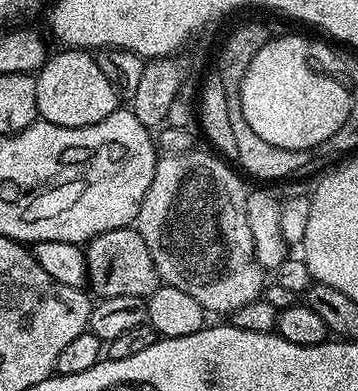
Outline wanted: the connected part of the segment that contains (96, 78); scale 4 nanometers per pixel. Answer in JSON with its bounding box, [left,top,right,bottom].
[35,48,121,126]

